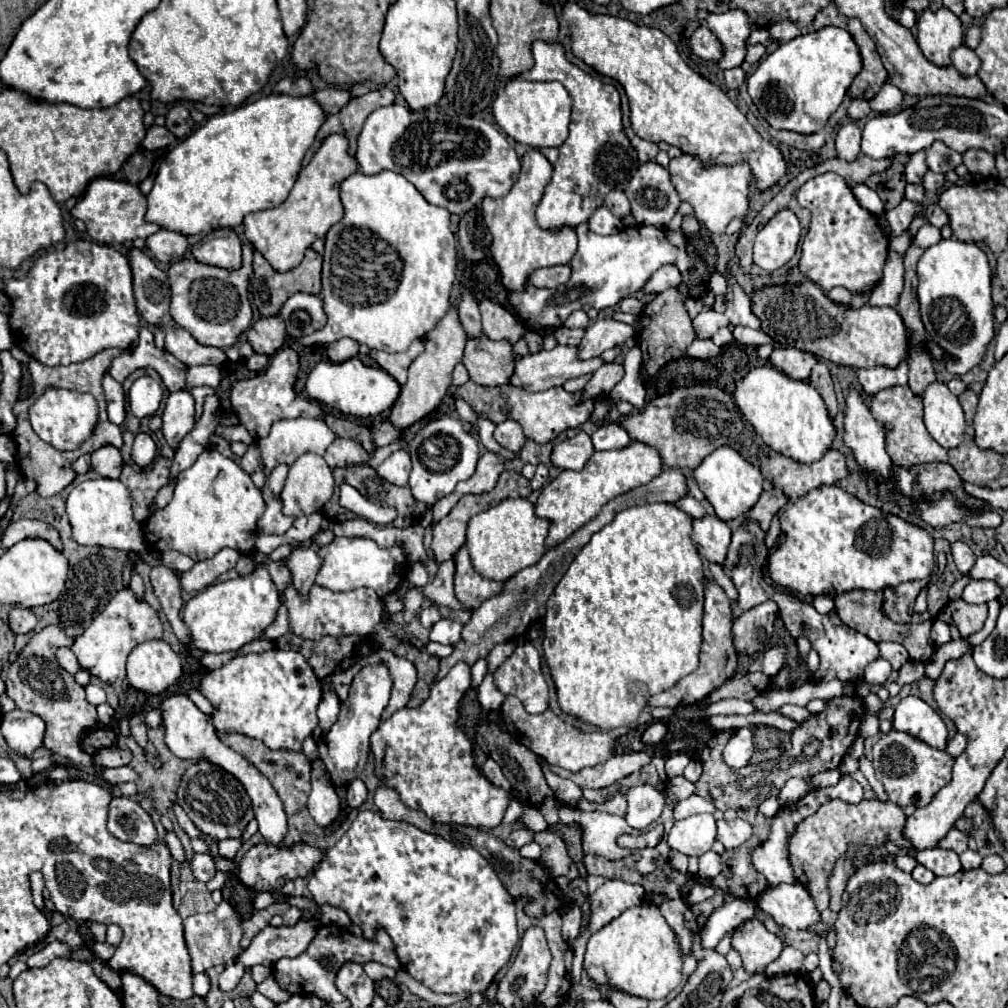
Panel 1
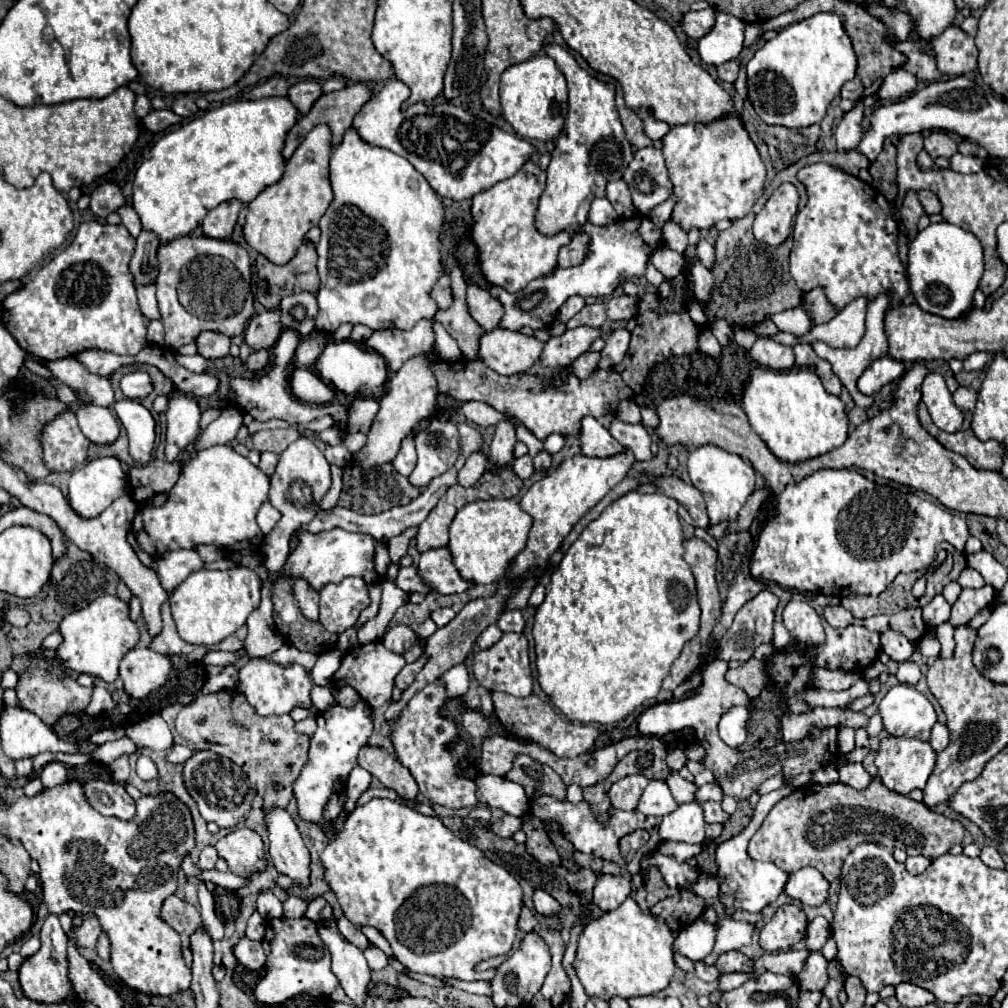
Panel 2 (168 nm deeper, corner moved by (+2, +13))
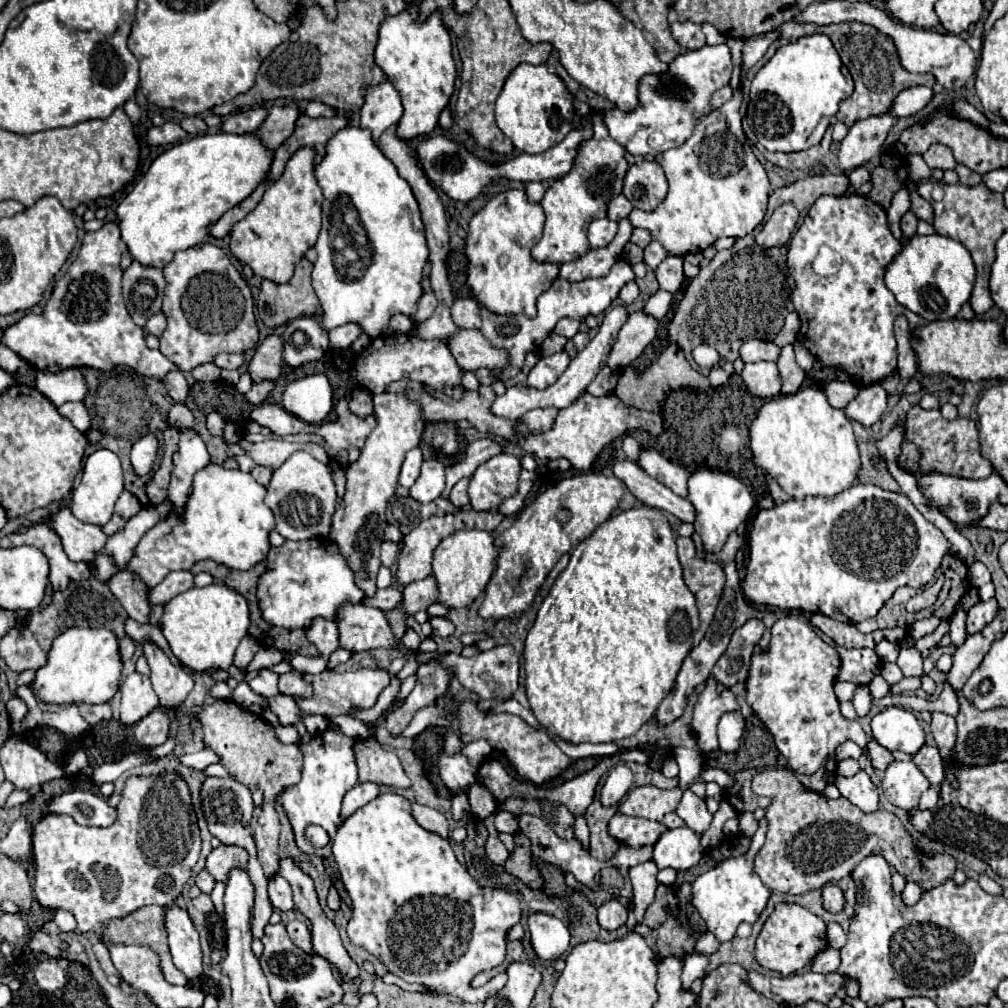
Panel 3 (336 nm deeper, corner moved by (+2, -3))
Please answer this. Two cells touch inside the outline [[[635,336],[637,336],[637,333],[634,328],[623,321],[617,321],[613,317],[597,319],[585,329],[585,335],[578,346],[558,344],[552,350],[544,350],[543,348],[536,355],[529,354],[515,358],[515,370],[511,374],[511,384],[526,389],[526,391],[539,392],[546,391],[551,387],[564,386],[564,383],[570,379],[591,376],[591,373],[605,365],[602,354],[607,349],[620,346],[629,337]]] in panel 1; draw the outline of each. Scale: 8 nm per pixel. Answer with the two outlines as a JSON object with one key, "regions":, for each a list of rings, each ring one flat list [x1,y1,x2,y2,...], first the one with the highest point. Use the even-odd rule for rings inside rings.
{"regions":[[[613,317,597,319,585,329,585,335,578,344,580,359,586,360,602,356,607,349,620,346,629,337,635,336,637,333,634,328,623,321,617,321]],[[558,344,552,350,544,350,543,348,536,355,529,354,515,358,515,370,511,374,511,384,526,389,526,391,546,391,551,387,564,386,564,383,570,379,591,376,591,373,594,373,602,365,605,365,602,356,583,360,580,359,578,346]]]}

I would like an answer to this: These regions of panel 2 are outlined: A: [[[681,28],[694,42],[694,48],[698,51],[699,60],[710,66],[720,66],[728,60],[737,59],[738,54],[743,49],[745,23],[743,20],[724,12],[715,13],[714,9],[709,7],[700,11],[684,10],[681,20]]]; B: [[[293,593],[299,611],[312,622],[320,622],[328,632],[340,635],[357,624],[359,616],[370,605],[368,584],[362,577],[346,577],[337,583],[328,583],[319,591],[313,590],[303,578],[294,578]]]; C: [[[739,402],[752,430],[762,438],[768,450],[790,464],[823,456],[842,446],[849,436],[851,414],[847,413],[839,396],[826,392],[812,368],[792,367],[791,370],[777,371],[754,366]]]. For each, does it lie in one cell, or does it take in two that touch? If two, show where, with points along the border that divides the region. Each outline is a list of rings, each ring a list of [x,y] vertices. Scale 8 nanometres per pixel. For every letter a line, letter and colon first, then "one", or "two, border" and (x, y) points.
A: two, border (715, 13), (711, 28), (695, 43)
B: two, border (319, 591), (318, 606), (319, 621)
C: one

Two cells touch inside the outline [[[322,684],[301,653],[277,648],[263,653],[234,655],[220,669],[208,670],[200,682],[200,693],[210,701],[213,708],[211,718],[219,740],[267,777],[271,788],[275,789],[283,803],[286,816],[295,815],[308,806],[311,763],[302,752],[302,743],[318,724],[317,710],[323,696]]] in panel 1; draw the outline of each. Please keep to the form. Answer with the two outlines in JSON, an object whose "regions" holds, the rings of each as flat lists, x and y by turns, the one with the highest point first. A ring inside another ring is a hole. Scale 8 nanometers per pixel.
{"regions":[[[274,648,263,653,234,655,220,669,208,670,201,679,199,690,212,705,211,718,217,733,242,734,261,741,268,749,298,753,303,751,304,739,310,737,318,724,317,710,323,696,322,684,301,653]],[[218,733,218,738,223,741,223,744,239,753,239,756,243,756,252,767,258,768,263,776,267,777,267,781,271,783,271,788,275,789,275,793,278,794,283,803,286,816,292,816,307,809,308,798,311,793,311,763,303,752,271,750,266,748,261,741,242,736,242,734]]]}

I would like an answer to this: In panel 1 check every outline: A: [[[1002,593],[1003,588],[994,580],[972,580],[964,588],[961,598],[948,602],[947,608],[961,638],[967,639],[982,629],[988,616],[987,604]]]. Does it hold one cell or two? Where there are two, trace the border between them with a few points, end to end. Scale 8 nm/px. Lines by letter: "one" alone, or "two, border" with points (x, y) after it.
A: two, border (961, 598), (971, 603), (986, 604)

